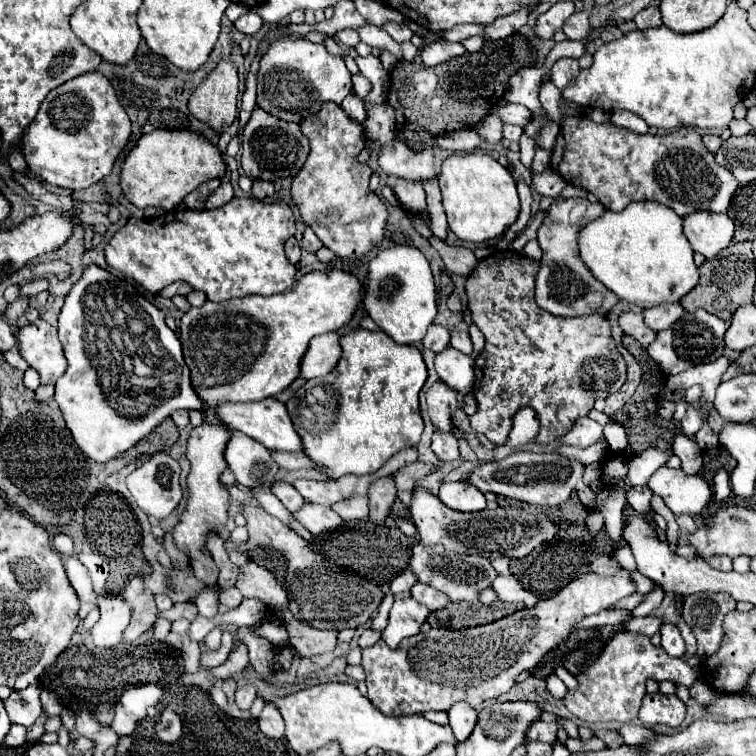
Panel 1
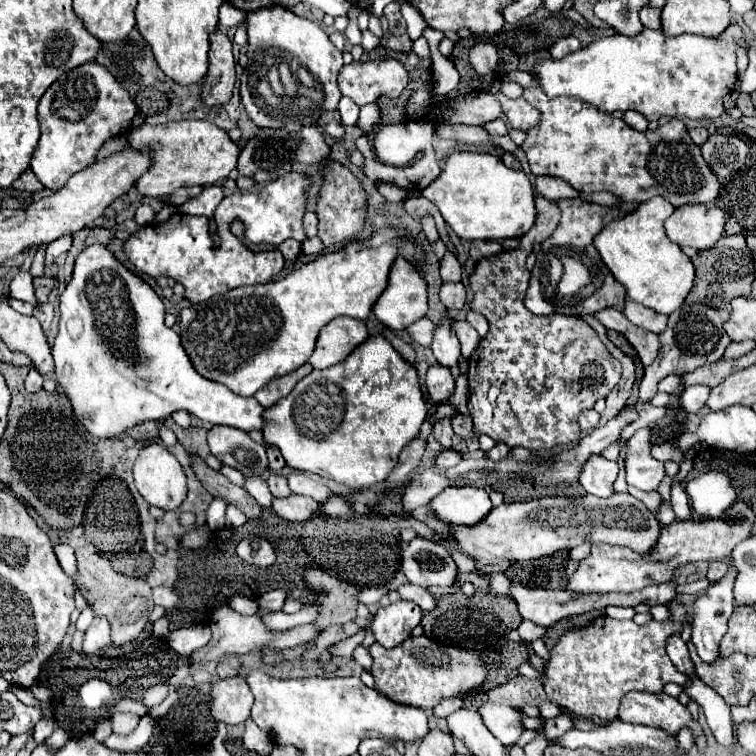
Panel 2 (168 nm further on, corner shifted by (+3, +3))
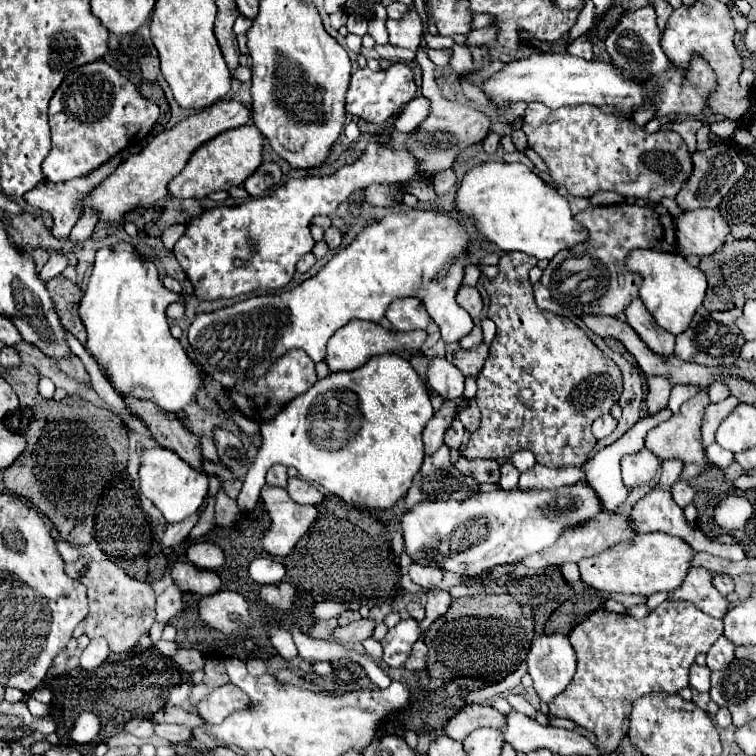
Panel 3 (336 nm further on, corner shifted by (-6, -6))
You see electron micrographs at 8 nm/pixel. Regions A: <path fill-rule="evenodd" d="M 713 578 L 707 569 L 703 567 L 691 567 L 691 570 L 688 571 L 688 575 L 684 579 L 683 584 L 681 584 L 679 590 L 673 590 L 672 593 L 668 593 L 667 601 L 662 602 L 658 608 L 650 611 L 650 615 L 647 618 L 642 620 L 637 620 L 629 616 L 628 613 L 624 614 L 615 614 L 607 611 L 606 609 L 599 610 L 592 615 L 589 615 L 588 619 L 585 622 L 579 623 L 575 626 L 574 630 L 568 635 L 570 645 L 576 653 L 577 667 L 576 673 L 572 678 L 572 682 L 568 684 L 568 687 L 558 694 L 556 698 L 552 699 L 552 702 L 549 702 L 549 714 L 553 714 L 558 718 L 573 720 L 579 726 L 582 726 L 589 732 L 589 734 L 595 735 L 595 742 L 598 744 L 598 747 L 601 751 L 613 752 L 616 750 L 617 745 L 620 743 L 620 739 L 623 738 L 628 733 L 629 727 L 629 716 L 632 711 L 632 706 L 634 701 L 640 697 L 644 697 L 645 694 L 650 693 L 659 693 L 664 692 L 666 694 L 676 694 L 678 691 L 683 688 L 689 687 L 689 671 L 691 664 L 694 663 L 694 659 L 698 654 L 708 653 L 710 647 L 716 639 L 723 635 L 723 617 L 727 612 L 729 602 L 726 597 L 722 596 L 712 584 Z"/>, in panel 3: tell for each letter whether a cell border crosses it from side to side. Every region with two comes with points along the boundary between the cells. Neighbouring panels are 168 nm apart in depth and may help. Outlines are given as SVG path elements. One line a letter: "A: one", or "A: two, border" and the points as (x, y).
A: two, border (667, 601), (689, 601), (713, 617), (722, 619)

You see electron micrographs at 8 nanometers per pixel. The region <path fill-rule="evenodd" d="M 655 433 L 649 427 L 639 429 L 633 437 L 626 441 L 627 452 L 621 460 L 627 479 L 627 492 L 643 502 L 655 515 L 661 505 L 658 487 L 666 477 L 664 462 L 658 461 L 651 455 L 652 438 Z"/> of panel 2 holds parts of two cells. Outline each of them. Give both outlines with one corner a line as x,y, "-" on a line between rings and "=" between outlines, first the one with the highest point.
649,427
639,429
626,441
627,452
625,459
621,460
628,485
644,492
657,491
661,481
666,477
664,462
656,460
651,455
654,436
654,430
=
629,485
627,492
632,495
632,497
635,497
636,499
642,501
647,509
649,509
649,511
651,511
651,513
654,515
655,511
659,509
659,505
661,505
662,500
658,491
644,492
639,488
635,488
632,485

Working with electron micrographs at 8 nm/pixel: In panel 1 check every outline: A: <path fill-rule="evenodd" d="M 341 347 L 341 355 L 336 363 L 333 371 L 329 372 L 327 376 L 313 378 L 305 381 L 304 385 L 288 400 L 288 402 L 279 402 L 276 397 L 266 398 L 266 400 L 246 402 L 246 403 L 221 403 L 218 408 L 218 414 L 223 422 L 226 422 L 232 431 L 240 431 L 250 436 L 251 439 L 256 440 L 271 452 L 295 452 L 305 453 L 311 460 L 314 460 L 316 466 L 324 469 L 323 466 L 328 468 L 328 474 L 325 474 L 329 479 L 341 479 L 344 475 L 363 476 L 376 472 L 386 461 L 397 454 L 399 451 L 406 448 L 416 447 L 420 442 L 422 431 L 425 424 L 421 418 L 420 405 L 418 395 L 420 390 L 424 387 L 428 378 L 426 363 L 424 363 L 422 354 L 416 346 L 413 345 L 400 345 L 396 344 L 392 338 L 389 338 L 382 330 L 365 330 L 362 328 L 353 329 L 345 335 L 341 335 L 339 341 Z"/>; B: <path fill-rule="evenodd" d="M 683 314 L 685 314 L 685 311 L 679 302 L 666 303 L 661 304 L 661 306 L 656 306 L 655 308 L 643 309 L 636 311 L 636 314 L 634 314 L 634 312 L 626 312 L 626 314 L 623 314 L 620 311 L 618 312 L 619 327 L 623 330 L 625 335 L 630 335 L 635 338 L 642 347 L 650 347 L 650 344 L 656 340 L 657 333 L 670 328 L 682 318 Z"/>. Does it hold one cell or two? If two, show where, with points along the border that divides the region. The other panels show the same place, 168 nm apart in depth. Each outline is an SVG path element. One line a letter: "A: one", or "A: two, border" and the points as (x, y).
A: two, border (285, 403), (287, 414), (294, 430), (301, 439), (304, 452)
B: two, border (640, 311), (643, 321), (656, 333)

